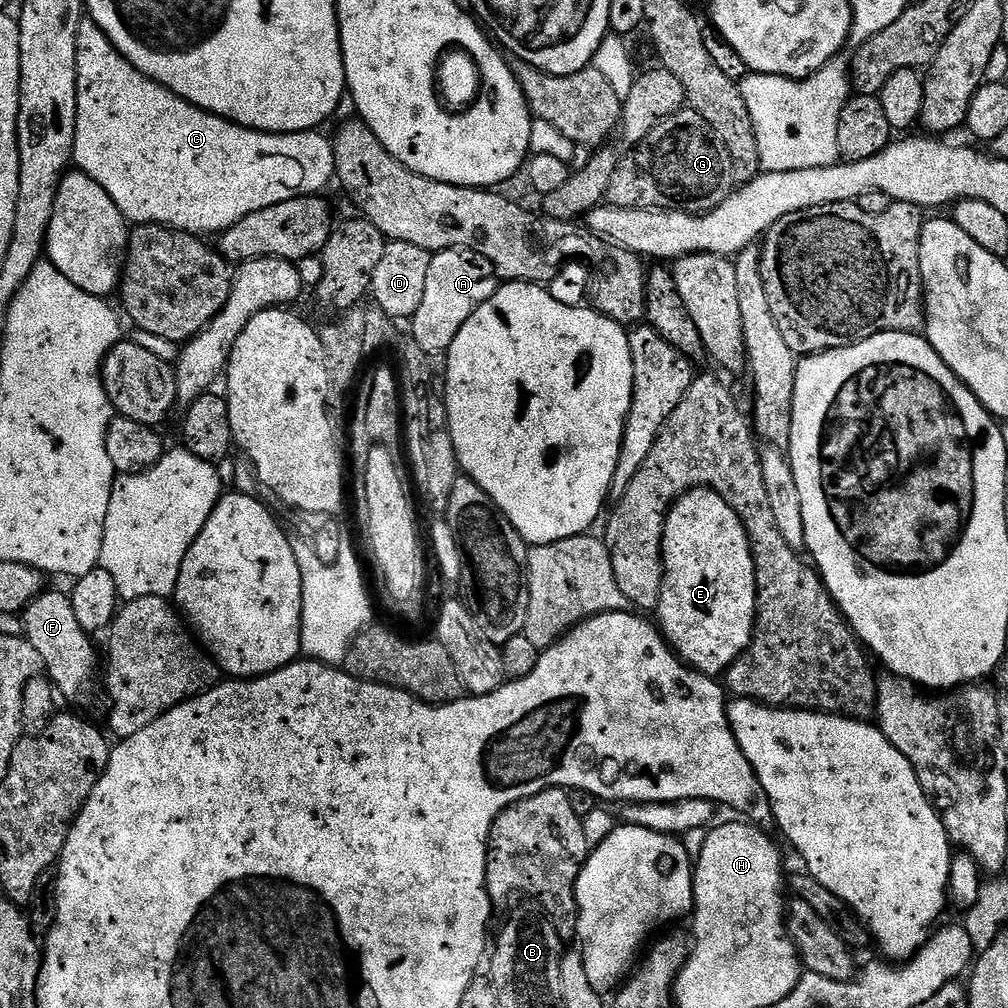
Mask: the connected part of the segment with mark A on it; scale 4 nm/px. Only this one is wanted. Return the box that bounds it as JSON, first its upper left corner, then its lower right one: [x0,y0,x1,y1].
[410,248,498,354]

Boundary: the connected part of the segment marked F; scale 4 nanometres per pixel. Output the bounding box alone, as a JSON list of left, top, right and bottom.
[22,590,96,704]

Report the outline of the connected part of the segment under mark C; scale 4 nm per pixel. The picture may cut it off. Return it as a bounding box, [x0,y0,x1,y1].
[72,18,336,234]

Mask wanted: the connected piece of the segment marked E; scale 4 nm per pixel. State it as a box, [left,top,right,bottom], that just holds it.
[654,488,756,677]

